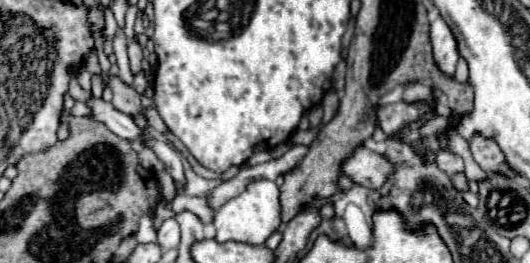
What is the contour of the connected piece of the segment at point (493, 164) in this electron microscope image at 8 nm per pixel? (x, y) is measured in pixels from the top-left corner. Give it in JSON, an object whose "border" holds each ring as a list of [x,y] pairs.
{"border":[[[475,135],[471,139],[471,153],[473,153],[473,159],[479,163],[479,167],[487,173],[495,173],[505,165],[503,153],[493,139],[485,139],[481,135]]]}

